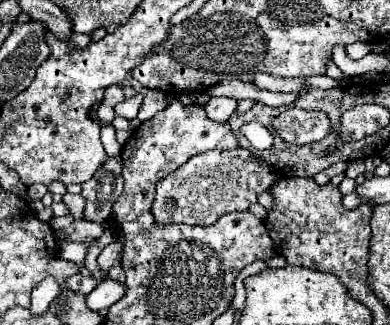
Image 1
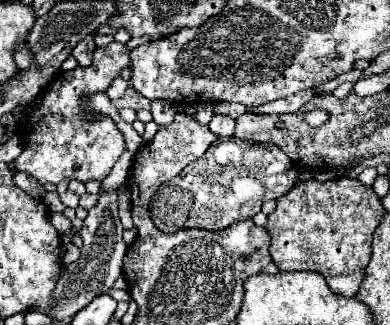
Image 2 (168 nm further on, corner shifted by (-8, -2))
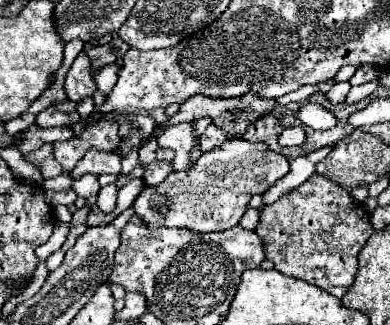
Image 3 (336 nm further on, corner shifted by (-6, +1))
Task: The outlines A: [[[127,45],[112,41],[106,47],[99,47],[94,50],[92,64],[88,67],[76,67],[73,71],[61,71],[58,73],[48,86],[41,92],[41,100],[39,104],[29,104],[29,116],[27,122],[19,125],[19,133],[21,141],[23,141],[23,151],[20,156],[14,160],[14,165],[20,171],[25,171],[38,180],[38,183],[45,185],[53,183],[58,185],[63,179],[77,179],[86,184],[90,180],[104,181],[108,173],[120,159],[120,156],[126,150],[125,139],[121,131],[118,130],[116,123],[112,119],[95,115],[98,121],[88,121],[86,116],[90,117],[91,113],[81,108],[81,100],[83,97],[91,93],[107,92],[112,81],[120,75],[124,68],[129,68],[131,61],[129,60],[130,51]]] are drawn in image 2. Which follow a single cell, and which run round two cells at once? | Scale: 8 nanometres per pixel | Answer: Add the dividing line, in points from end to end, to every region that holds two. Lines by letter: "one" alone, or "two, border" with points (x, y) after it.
A: one

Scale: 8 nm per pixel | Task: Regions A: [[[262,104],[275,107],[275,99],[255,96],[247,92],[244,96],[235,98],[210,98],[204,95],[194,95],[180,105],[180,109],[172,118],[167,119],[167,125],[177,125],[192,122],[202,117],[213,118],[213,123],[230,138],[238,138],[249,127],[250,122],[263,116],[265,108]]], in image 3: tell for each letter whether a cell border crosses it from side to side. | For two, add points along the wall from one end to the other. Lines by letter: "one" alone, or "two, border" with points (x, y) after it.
A: one

